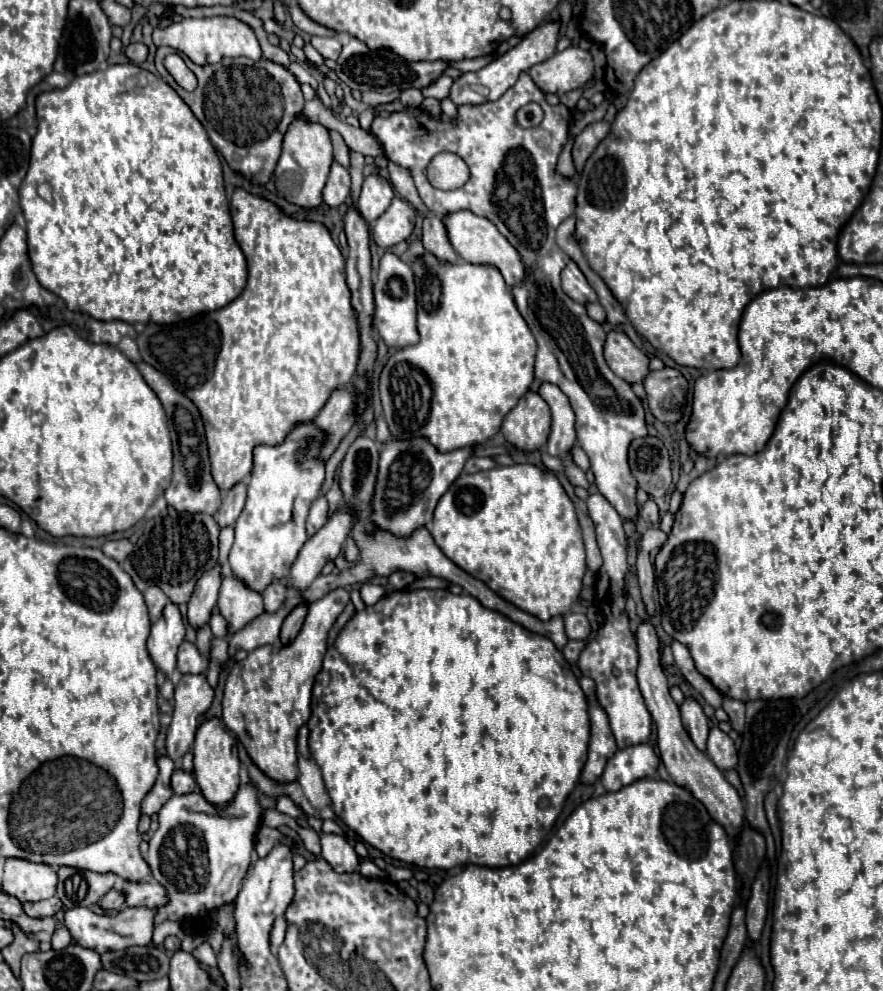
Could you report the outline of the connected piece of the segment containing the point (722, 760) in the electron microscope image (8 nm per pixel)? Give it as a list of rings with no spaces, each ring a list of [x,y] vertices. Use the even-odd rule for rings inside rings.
[[[711,728],[711,732],[709,732],[707,756],[723,772],[737,768],[737,764],[739,764],[739,756],[737,756],[733,740],[725,732],[721,732],[719,728]]]

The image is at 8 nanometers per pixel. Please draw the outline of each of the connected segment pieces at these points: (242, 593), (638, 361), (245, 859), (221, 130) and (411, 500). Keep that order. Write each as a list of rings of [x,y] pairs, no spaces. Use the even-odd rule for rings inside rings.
[[[227,576],[223,580],[217,606],[221,610],[221,616],[227,620],[229,636],[239,632],[265,612],[263,598],[257,592],[249,590],[243,582],[235,580],[233,576]]]
[[[611,330],[605,340],[605,360],[625,382],[643,382],[649,372],[649,358],[629,340],[627,334]]]
[[[249,784],[239,788],[235,800],[225,806],[223,810],[217,810],[211,806],[199,792],[185,794],[185,796],[171,796],[171,800],[159,810],[159,828],[149,840],[149,850],[145,854],[145,862],[151,868],[151,876],[155,882],[159,882],[165,888],[167,904],[161,908],[155,908],[155,924],[161,924],[165,920],[187,920],[191,924],[191,932],[207,932],[209,926],[209,914],[215,912],[215,908],[221,908],[225,904],[233,904],[241,882],[247,876],[251,858],[253,858],[253,846],[255,846],[255,834],[261,826],[261,808],[257,802],[257,790]]]
[[[189,60],[185,62],[199,80],[197,88],[193,92],[185,92],[175,80],[167,80],[167,84],[193,110],[197,120],[207,130],[213,146],[221,150],[229,168],[253,184],[267,184],[273,176],[279,152],[283,150],[283,136],[287,134],[291,120],[295,120],[305,104],[295,76],[269,60],[245,60],[243,66],[197,66]]]
[[[425,438],[411,440],[389,440],[381,446],[379,474],[375,484],[375,496],[371,500],[371,520],[395,536],[411,536],[415,528],[427,526],[433,520],[433,510],[447,492],[447,488],[461,474],[465,460],[471,456],[473,448],[461,448],[447,454],[437,452]]]

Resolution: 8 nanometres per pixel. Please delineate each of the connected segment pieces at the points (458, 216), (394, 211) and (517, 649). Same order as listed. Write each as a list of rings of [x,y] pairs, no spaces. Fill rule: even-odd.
[[[459,210],[443,216],[443,224],[447,224],[447,236],[451,240],[453,250],[469,264],[483,264],[483,266],[493,266],[497,268],[505,282],[509,286],[519,284],[525,276],[525,266],[517,254],[517,250],[507,242],[507,238],[491,224],[487,218],[481,218],[469,210]]]
[[[395,196],[385,214],[373,222],[373,240],[381,248],[391,248],[399,242],[409,240],[413,228],[415,228],[413,206],[407,200]]]
[[[399,590],[391,596],[383,596],[375,606],[367,606],[363,612],[357,612],[345,624],[335,644],[327,650],[323,668],[315,676],[311,718],[307,720],[307,726],[309,752],[321,768],[333,812],[385,856],[405,864],[441,870],[467,864],[489,868],[521,864],[535,846],[541,844],[561,814],[569,792],[579,782],[589,744],[585,694],[555,644],[541,634],[527,632],[523,626],[511,622],[495,610],[483,608],[473,596],[451,594],[447,590]]]

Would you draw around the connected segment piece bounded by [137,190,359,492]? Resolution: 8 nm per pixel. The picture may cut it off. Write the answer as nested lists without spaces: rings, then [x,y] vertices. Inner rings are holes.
[[[235,190],[231,216],[235,238],[249,266],[245,290],[225,308],[207,312],[199,320],[171,326],[147,324],[137,336],[141,358],[157,370],[161,366],[165,374],[169,372],[169,378],[199,408],[209,444],[211,476],[223,492],[251,474],[253,450],[259,444],[279,446],[295,424],[313,420],[327,396],[351,382],[359,358],[359,330],[345,284],[345,258],[327,228],[317,222],[291,220],[271,202],[245,190]]]

